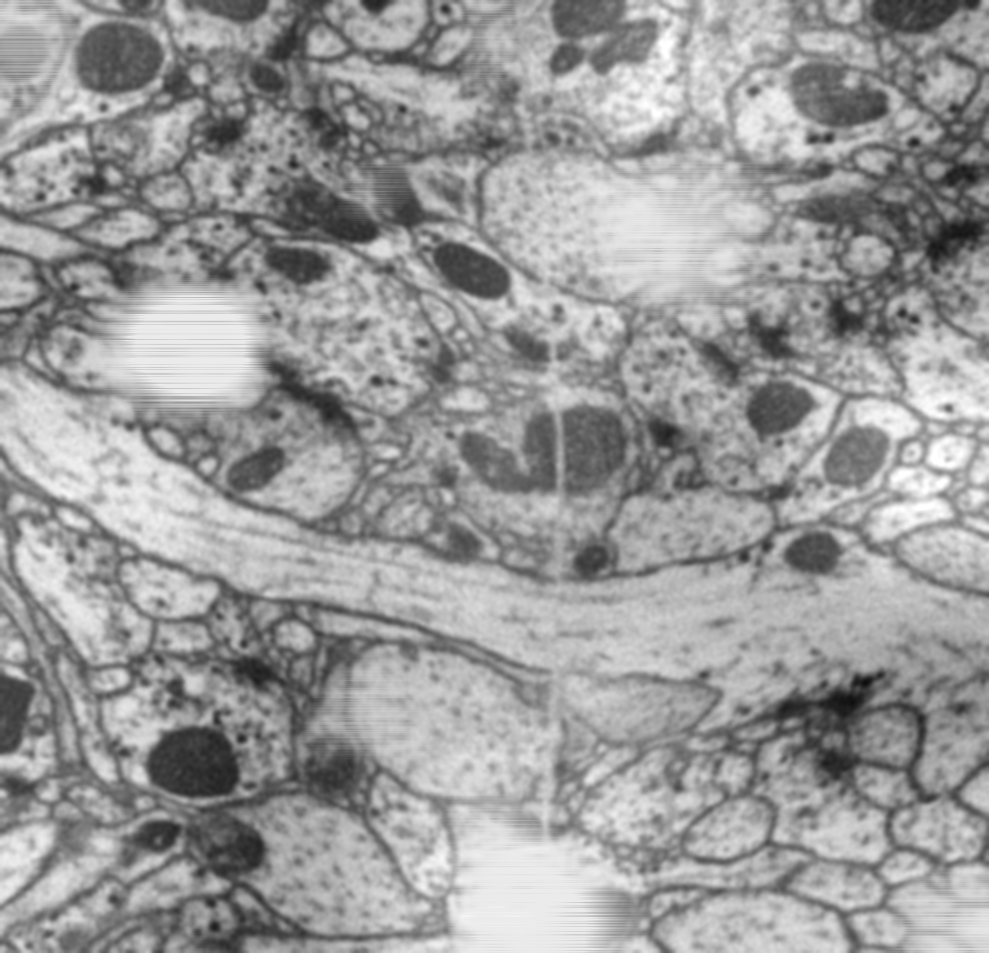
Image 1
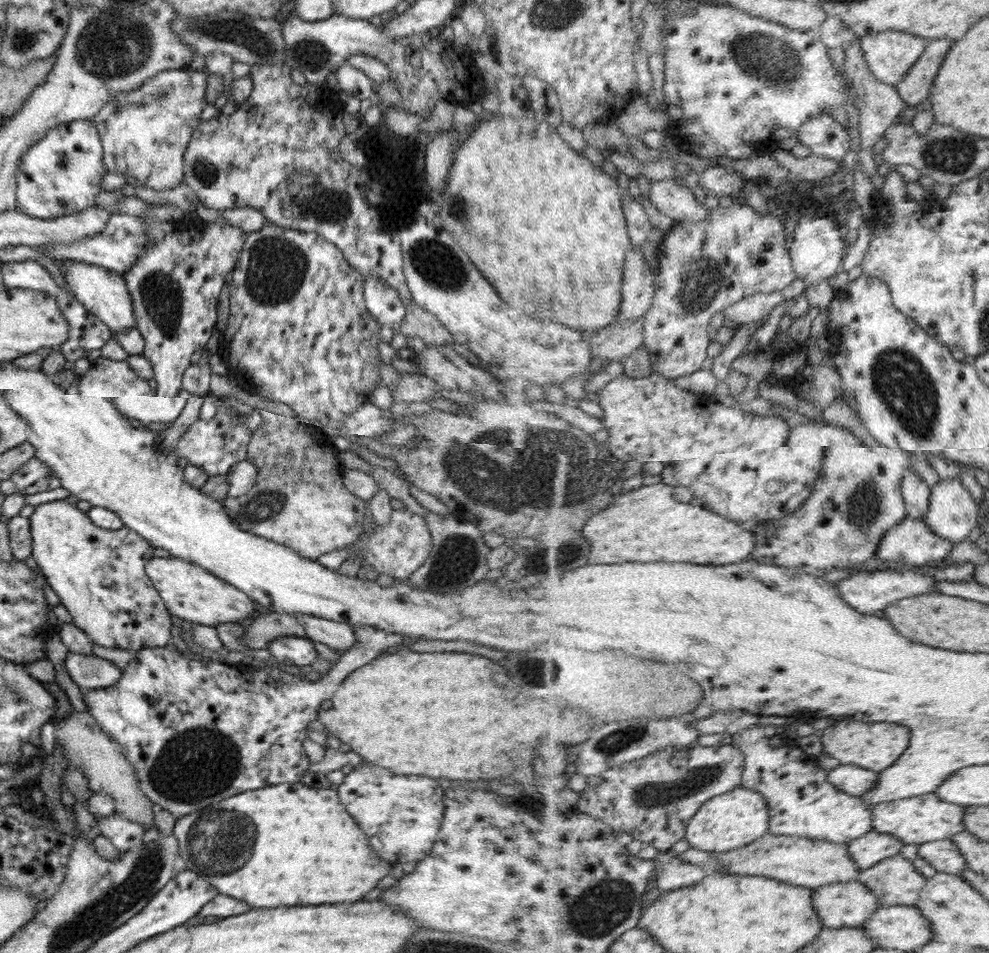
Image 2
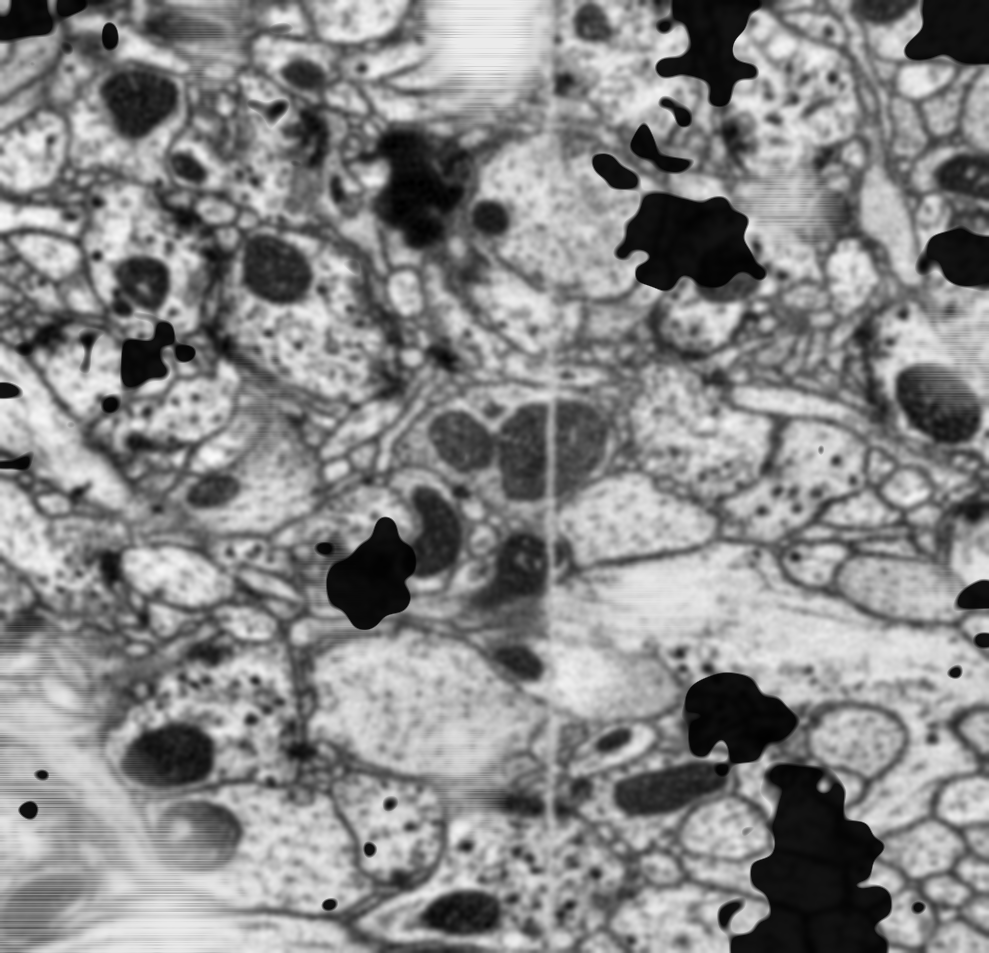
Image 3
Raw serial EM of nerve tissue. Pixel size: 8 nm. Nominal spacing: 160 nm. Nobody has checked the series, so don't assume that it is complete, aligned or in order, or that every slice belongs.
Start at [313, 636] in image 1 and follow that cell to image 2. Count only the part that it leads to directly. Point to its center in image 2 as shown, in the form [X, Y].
[291, 651]

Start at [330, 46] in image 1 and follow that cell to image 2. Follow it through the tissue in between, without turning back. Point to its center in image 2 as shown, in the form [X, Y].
[313, 4]

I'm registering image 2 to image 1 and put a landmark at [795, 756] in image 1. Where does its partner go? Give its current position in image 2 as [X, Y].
[794, 757]

